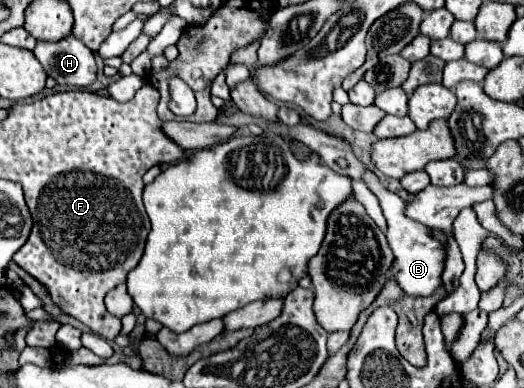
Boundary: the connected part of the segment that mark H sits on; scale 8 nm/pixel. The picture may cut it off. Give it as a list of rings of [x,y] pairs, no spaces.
[[[73,34],[57,42],[37,42],[33,54],[43,64],[45,74],[61,86],[81,88],[93,84],[95,80],[95,56]]]

